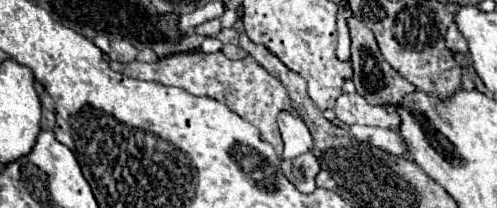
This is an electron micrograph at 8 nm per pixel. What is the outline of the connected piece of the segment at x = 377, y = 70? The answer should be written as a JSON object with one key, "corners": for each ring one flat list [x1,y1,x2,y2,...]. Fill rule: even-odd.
{"corners":[[348,17,348,27,350,27,350,39,352,39,352,69,354,69,354,85,356,85,356,91,360,95,366,97,366,101,370,105,384,105,384,103,398,103,404,95,412,93,416,87,406,81,404,77,400,77,400,73,396,73,388,63,386,59,382,57,378,45,376,45,376,39,374,39,374,33,362,25,356,17]]}

